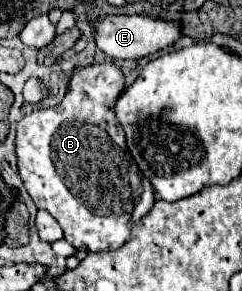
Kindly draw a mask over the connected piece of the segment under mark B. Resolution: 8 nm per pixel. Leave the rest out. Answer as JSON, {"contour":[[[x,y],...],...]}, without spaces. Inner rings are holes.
{"contour":[[[86,65],[86,67],[76,67],[72,73],[70,73],[70,81],[68,81],[68,91],[62,99],[62,103],[58,107],[48,107],[48,109],[34,109],[32,113],[24,115],[18,125],[16,125],[16,157],[18,157],[18,173],[20,173],[20,179],[24,181],[24,187],[26,191],[30,193],[32,201],[36,203],[38,209],[44,209],[48,211],[62,227],[64,231],[64,237],[66,241],[70,241],[76,249],[80,251],[86,251],[86,253],[96,253],[96,251],[108,251],[108,249],[118,249],[122,247],[124,243],[130,241],[130,233],[132,233],[132,227],[152,209],[156,197],[154,197],[154,189],[150,187],[150,181],[140,173],[138,165],[134,163],[128,147],[126,147],[126,137],[124,137],[124,129],[120,125],[120,121],[116,119],[114,115],[114,103],[116,99],[120,97],[124,89],[124,73],[118,65]]]}

